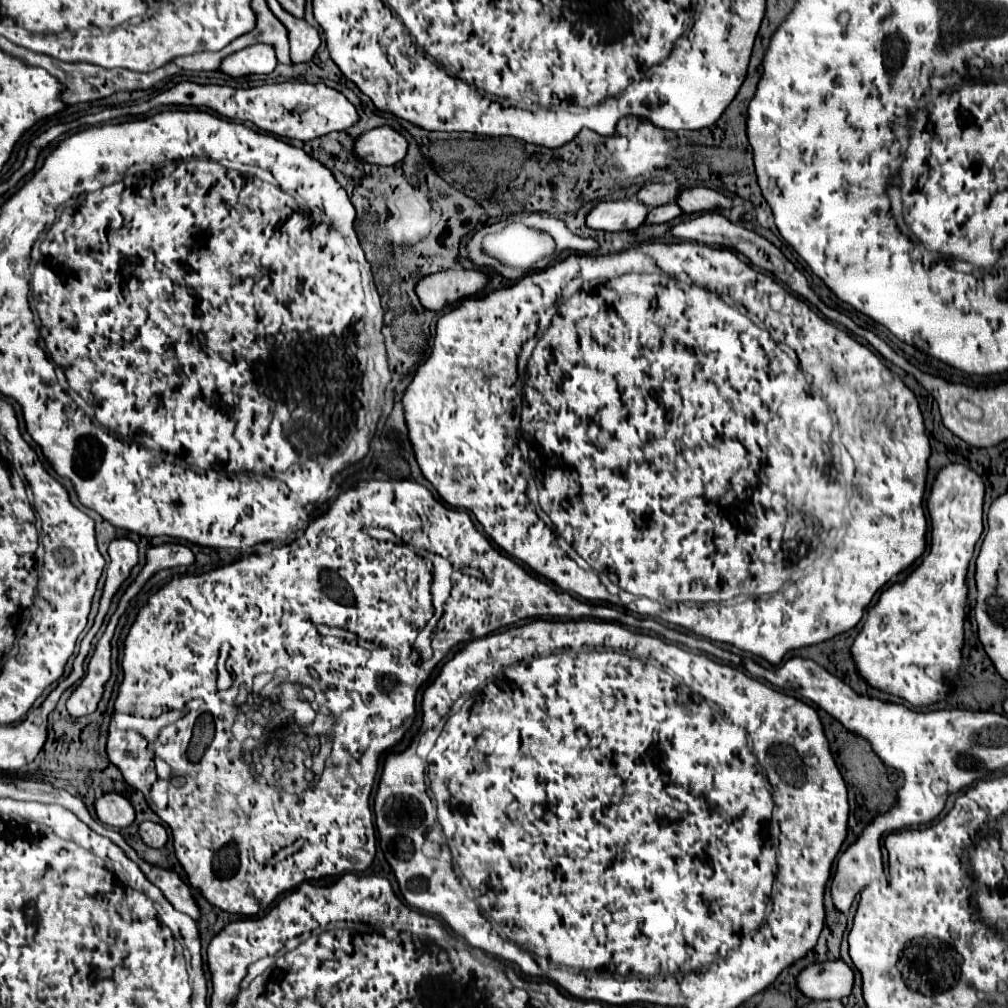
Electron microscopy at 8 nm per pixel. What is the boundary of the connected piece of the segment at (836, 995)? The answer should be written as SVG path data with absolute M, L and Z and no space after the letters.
M841 959L811 963L797 975L797 989L809 999L843 999L851 995L853 971Z

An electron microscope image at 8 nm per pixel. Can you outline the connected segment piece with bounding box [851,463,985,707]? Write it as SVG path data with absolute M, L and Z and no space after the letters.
M951 463L943 467L933 483L931 495L927 499L929 513L933 519L931 529L931 549L923 563L903 581L895 583L881 593L875 607L869 609L867 621L853 641L853 659L857 671L871 685L885 693L899 695L911 705L931 705L947 697L947 681L951 681L955 671L961 667L961 645L963 645L963 621L965 621L965 599L967 599L967 565L973 555L975 541L983 531L983 495L985 485L981 477L965 465Z

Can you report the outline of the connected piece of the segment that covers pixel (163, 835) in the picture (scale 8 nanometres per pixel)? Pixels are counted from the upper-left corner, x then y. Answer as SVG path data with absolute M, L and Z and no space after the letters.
M143 821L139 825L139 835L143 839L143 843L147 847L163 847L167 843L167 831L163 829L163 825L153 823L153 821Z

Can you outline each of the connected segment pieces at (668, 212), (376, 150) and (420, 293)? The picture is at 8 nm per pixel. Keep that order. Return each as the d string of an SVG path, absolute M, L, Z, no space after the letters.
M675 203L663 205L663 207L659 205L659 207L649 209L649 213L647 213L647 223L667 223L667 221L679 217L679 215L681 215L681 209L679 209Z
M377 127L359 135L353 143L353 155L359 163L395 165L405 157L407 141L391 127Z
M449 269L421 277L415 285L415 293L421 305L429 311L441 311L443 307L475 295L487 285L487 275L475 269Z

